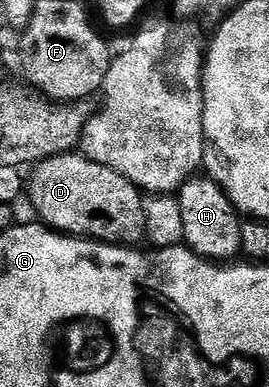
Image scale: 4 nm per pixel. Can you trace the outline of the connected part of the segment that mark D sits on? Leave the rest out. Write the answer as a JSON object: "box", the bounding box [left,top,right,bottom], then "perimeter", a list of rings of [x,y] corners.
{"box":[27,151,145,247],"perimeter":[[[74,151],[55,155],[32,166],[27,177],[27,201],[33,204],[40,224],[71,237],[103,241],[107,245],[137,247],[145,241],[145,197],[140,189],[123,179],[119,171],[103,167]]]}

